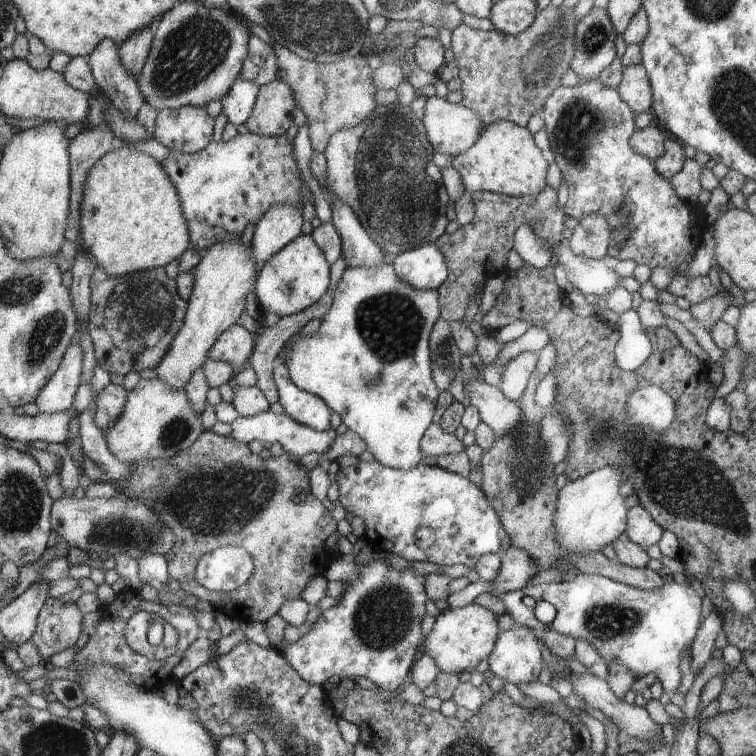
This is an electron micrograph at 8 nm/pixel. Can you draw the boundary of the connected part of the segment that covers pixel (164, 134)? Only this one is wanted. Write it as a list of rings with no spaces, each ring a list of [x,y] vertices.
[[[200,107],[162,109],[157,111],[154,138],[170,151],[194,154],[213,140],[214,121]]]

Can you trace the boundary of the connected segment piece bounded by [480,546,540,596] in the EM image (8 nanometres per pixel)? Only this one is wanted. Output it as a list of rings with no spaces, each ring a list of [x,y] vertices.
[[[509,547],[501,554],[501,567],[490,583],[480,583],[483,590],[493,595],[501,595],[510,591],[517,591],[540,572],[536,559],[528,551]]]

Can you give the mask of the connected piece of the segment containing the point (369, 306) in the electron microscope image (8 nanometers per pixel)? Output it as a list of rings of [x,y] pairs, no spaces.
[[[386,263],[381,267],[346,267],[342,277],[340,278],[334,293],[333,303],[330,310],[323,316],[322,324],[318,331],[312,336],[304,336],[302,333],[296,333],[288,339],[285,345],[284,363],[289,368],[290,378],[303,391],[308,391],[323,398],[330,408],[340,414],[344,426],[347,430],[355,432],[366,443],[367,450],[372,453],[374,460],[382,463],[385,467],[394,467],[397,469],[411,469],[418,465],[428,465],[434,467],[436,460],[426,457],[421,450],[421,441],[424,434],[429,430],[429,426],[433,424],[434,410],[438,395],[441,393],[440,388],[433,379],[433,366],[430,348],[430,336],[433,326],[441,319],[441,305],[438,291],[418,290],[410,283],[402,280],[393,269],[393,265]]]

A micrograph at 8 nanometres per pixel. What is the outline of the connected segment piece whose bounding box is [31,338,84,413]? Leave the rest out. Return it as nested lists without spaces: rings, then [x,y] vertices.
[[[75,338],[74,343],[66,349],[61,368],[53,374],[34,402],[31,409],[33,412],[59,413],[72,410],[73,400],[81,381],[83,356],[83,348]]]

